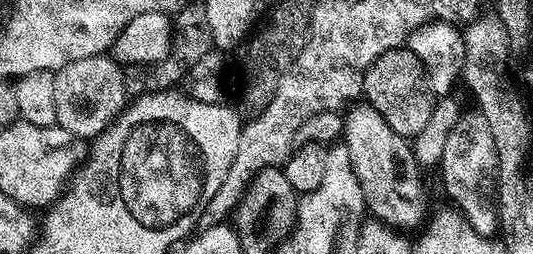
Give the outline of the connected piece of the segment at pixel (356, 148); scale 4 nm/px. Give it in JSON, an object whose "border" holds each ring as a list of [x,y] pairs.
{"border":[[[359,102],[346,109],[341,140],[349,150],[349,162],[353,162],[366,209],[376,219],[397,228],[413,228],[419,223],[422,225],[425,215],[423,216],[423,182],[419,178],[421,165],[415,160],[408,137],[389,130],[389,122],[381,118],[372,104]]]}

